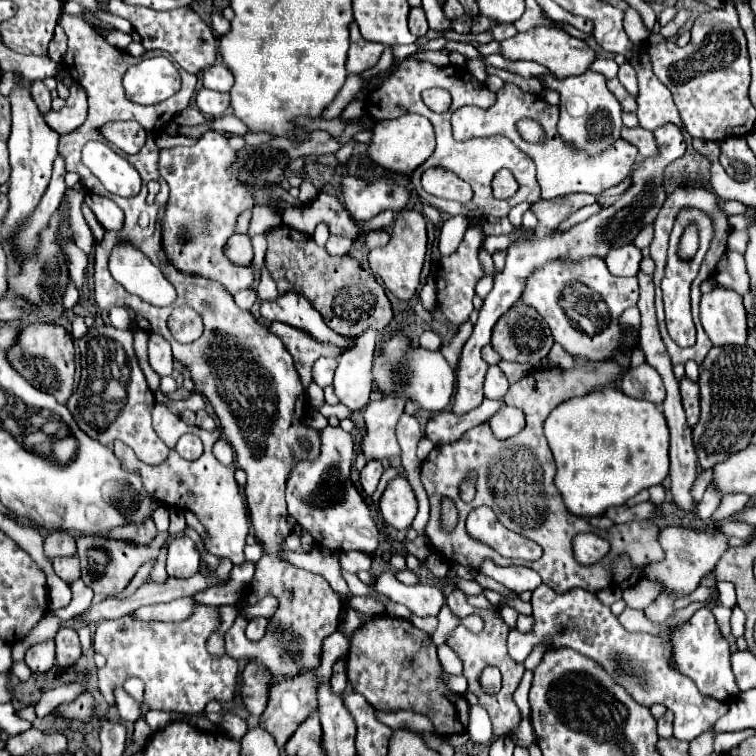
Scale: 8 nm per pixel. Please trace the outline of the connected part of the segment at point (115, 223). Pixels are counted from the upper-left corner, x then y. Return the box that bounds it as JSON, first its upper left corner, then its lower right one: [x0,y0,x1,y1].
[85,195,123,233]

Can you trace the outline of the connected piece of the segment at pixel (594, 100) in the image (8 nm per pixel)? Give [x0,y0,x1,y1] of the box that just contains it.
[539,71,621,153]

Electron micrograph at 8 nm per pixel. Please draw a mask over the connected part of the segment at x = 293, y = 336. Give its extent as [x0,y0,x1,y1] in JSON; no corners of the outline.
[269,323,341,387]

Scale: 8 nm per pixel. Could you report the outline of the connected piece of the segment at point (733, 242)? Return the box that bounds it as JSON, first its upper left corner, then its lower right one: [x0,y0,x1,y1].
[729,231,745,253]

